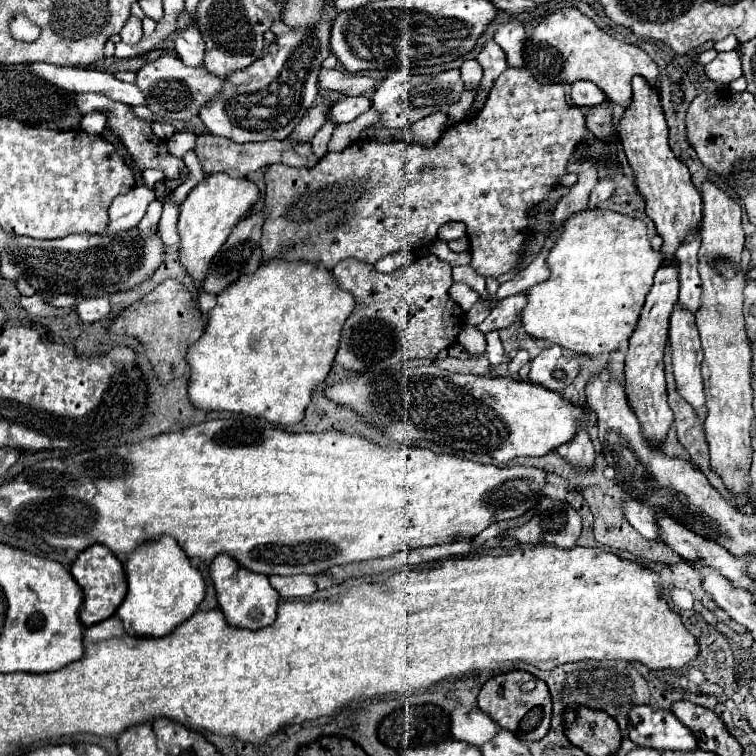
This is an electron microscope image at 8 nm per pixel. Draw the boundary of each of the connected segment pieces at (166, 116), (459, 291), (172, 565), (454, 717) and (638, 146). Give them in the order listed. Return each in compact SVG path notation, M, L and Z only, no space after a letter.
M163 55L157 61L145 65L139 69L137 73L137 81L135 81L143 93L147 93L149 97L149 109L159 115L159 119L163 121L173 121L173 119L181 119L181 121L191 121L193 117L199 117L199 109L213 97L219 93L219 89L223 87L225 79L209 73L203 67L187 67L179 61L179 57L173 55Z
M461 282L453 283L453 287L449 289L449 295L451 295L453 301L455 301L461 309L465 309L465 311L469 311L480 297L475 291L472 291L468 285Z
M159 537L157 541L143 541L127 555L127 597L117 609L125 631L131 637L163 637L179 623L189 619L199 603L205 599L207 583L197 567L191 565L185 551L173 537Z
M457 707L451 713L451 733L461 741L481 747L485 741L491 741L495 737L497 723L489 715L485 715L479 707L473 709Z
M633 77L633 101L617 129L625 155L635 171L639 193L645 199L647 215L653 219L657 233L663 237L661 253L667 259L673 259L677 245L681 245L681 237L699 229L703 203L699 191L691 183L687 165L681 163L667 145L667 123L659 105L659 93L643 77Z

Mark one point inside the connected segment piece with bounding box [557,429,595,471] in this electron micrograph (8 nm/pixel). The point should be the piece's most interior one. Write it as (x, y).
(579, 452)

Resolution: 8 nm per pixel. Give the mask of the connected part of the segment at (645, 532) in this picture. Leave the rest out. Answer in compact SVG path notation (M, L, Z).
M625 501L623 503L623 509L625 509L625 517L627 521L649 541L661 541L661 531L659 531L659 525L655 521L655 515L653 515L653 509L647 507L645 503L639 503L639 501Z

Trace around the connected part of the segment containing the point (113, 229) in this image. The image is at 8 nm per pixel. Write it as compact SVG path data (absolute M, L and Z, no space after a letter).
M147 185L133 187L131 193L119 195L109 209L111 223L109 223L107 233L117 233L117 231L125 231L125 229L135 227L143 219L147 205L155 199L157 199L155 189L147 187Z

